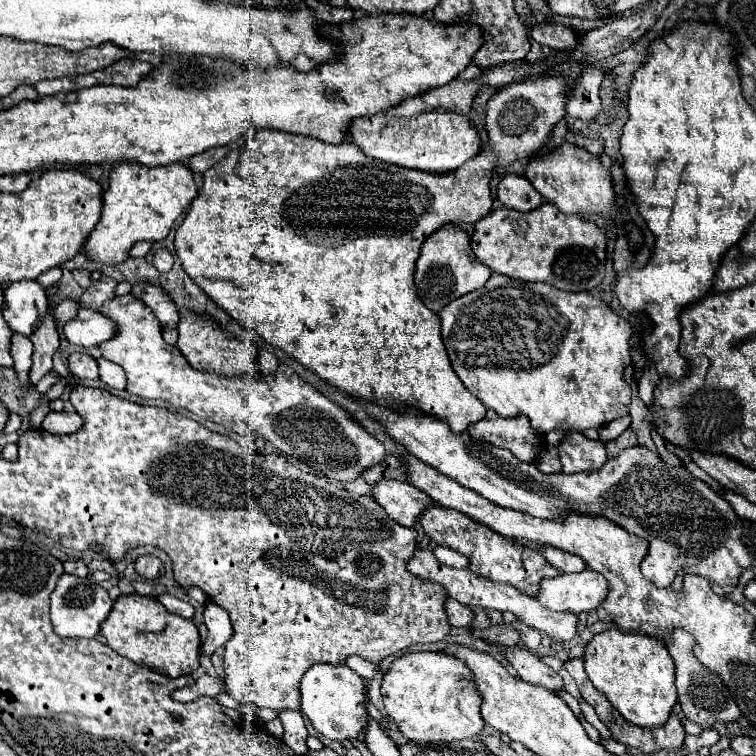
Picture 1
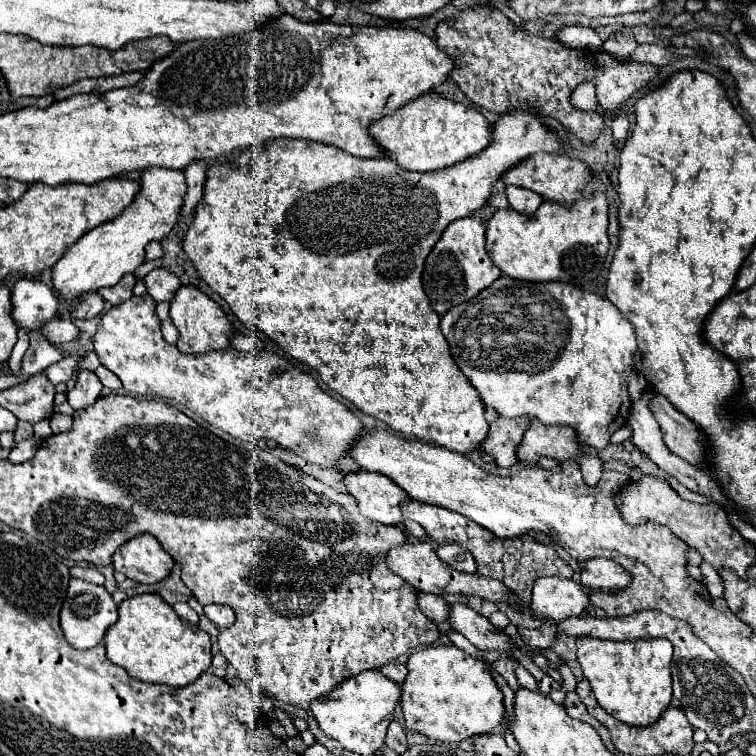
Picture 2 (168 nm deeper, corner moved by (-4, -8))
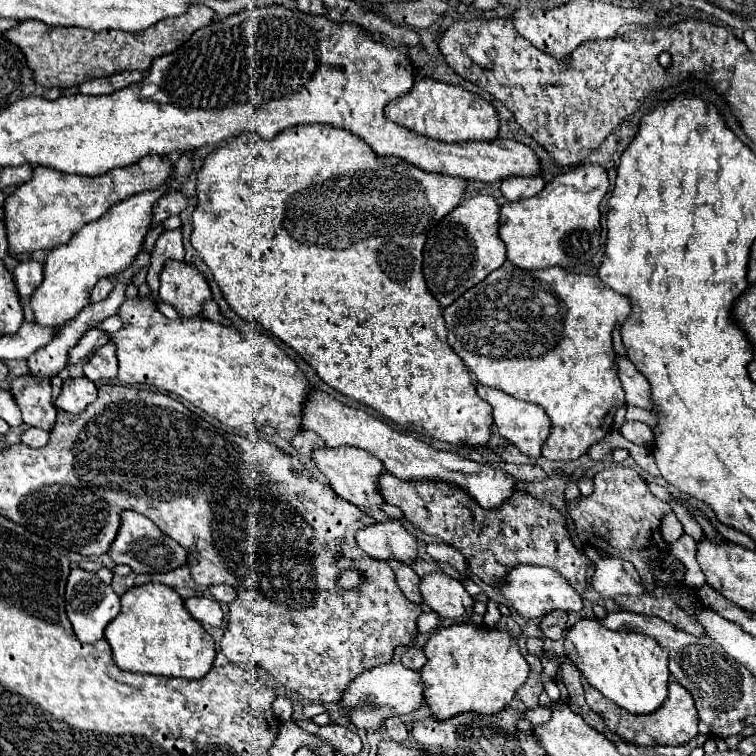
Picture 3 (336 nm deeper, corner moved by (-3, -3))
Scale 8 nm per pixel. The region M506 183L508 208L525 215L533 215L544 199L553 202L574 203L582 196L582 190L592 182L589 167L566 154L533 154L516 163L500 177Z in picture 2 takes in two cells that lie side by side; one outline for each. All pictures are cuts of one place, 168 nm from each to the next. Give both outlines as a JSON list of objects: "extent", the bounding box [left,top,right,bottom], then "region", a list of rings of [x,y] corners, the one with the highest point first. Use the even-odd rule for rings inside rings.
[{"extent":[500,154,592,203],"region":[[[533,154],[516,163],[511,170],[507,170],[500,177],[506,185],[516,185],[531,189],[539,193],[544,199],[553,202],[574,203],[582,196],[582,190],[592,182],[592,174],[589,167],[579,160],[575,160],[566,154]]]},{"extent":[506,185,544,215],"region":[[[506,185],[506,187],[508,208],[515,210],[515,212],[533,215],[544,201],[542,195],[534,193],[531,189],[516,185]]]}]

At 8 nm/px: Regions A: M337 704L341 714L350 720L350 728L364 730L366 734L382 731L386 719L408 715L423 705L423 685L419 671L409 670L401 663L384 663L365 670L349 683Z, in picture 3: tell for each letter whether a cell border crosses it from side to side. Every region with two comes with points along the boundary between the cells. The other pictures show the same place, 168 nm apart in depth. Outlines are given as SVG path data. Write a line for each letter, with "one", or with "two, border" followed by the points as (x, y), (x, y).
A: one

